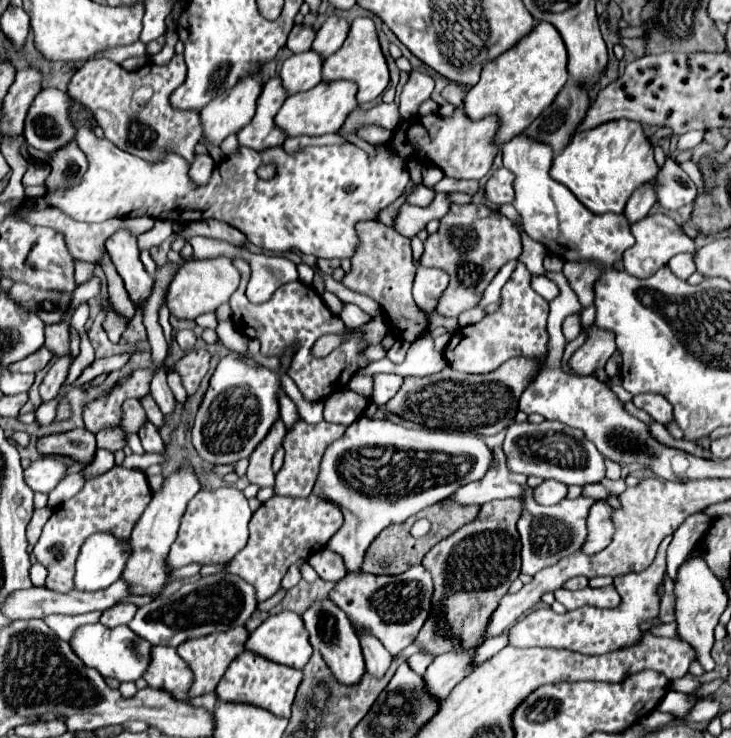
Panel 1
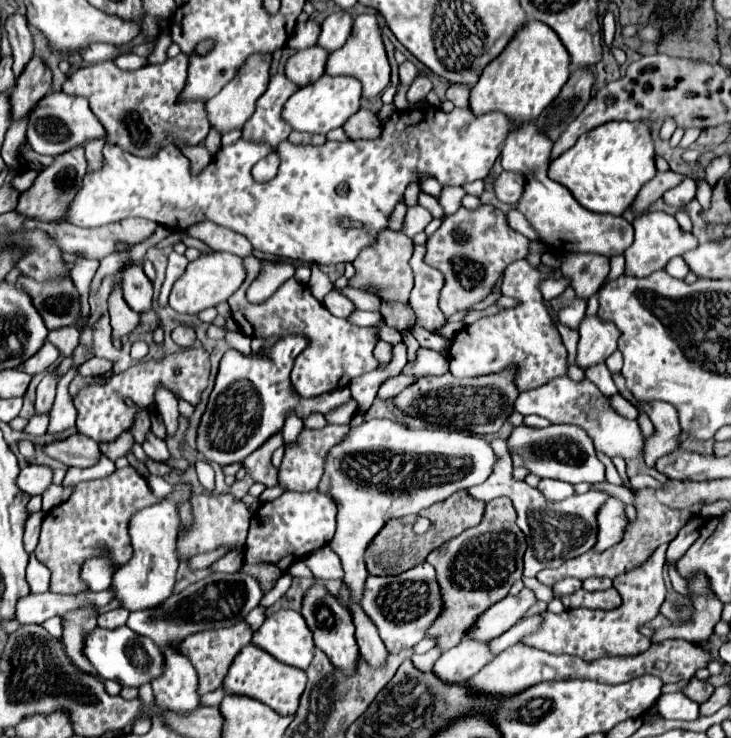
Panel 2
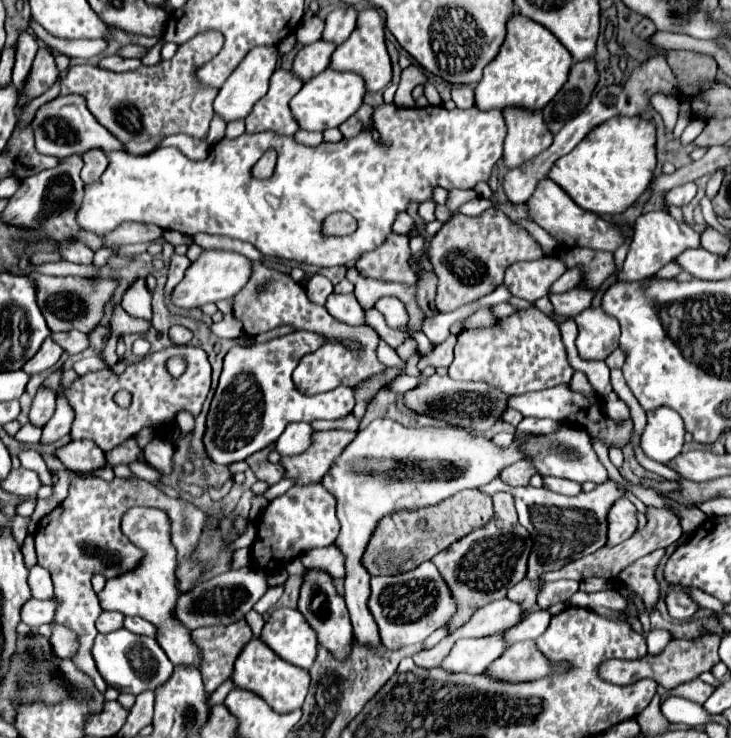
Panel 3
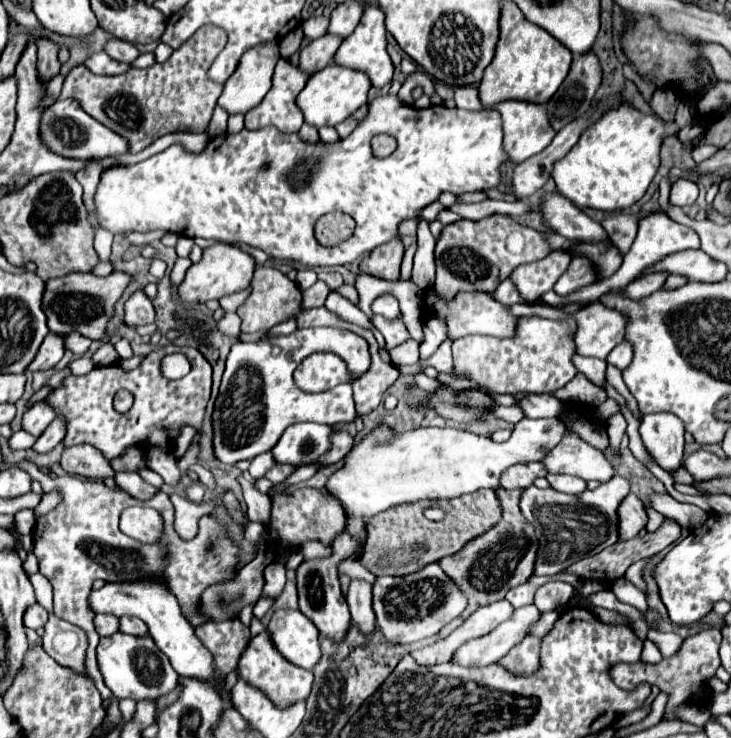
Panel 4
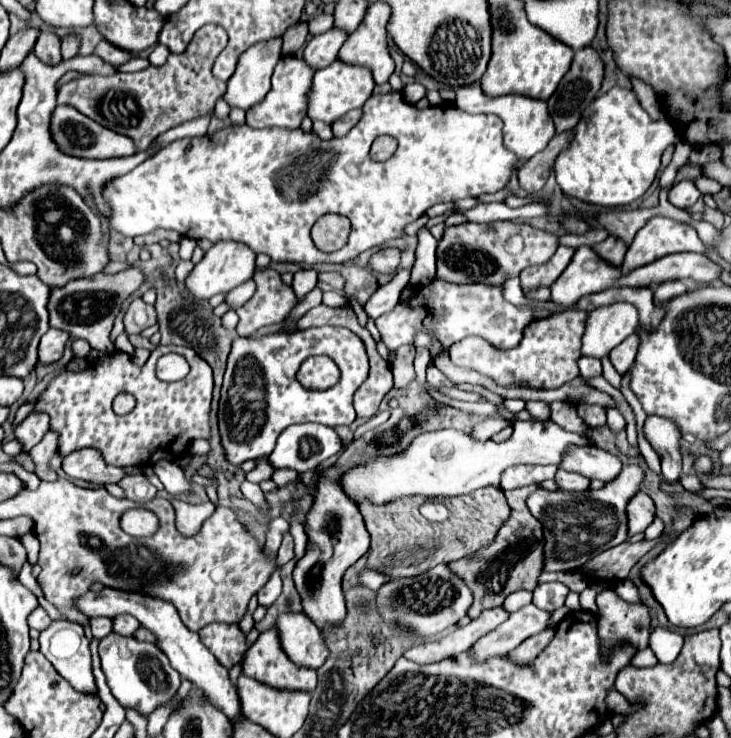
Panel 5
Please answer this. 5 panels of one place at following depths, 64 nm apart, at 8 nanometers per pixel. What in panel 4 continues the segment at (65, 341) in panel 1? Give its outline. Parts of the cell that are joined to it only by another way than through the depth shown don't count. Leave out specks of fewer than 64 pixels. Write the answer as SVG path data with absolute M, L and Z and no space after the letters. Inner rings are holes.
M72 332L72 334L64 336L64 340L66 340L66 348L68 348L68 350L72 350L76 356L86 354L86 352L88 352L88 348L90 348L90 340L84 340L84 336L78 336L76 332Z

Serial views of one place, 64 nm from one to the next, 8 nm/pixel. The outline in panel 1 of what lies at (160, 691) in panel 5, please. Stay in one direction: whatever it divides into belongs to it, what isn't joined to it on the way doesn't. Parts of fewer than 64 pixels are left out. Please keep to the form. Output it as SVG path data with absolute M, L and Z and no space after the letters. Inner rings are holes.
M84 624L76 628L72 636L72 650L76 656L88 666L96 668L104 678L116 678L120 682L136 682L142 678L150 666L150 654L152 644L140 636L136 636L128 626L116 626L116 628L104 628L98 624Z

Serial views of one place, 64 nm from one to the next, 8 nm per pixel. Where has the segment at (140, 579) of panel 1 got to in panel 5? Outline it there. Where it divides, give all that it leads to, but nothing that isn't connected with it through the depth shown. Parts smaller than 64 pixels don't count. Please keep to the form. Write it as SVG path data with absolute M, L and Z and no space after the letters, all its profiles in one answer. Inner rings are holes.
M133 508L124 514L122 528L132 536L152 536L156 534L158 522L152 511L146 508ZM104 588L102 592L86 592L86 594L78 596L74 600L74 604L76 604L76 610L82 612L86 618L96 618L96 616L110 618L110 616L118 616L118 614L132 614L138 622L142 622L146 628L150 628L156 634L160 650L168 656L172 668L178 670L182 678L194 682L196 688L206 696L206 700L210 704L214 704L218 710L222 710L230 722L236 722L238 718L242 718L238 688L230 682L228 668L220 666L220 662L214 658L214 654L208 652L208 648L204 648L198 634L188 632L188 628L184 628L176 608L172 608L170 604L164 604L162 600L152 600L152 598L140 596L136 592L120 592L120 590L112 590L112 588Z

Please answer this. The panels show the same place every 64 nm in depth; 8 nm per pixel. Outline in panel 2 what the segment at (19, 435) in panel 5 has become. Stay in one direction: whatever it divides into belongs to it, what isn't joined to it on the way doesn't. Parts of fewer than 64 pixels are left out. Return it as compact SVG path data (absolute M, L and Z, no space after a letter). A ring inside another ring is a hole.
M54 372L44 376L44 380L38 384L36 402L34 402L36 414L48 414L52 410L54 396L56 396L56 384L58 384L58 376Z

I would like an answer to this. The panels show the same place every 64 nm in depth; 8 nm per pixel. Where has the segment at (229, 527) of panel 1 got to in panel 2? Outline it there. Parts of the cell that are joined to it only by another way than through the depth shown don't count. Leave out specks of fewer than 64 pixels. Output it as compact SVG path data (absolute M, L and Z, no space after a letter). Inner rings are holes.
M200 494L192 498L192 514L194 514L194 526L178 538L178 558L182 556L192 558L196 554L212 552L222 544L228 544L232 548L244 546L252 514L242 500L234 498L232 494L220 494L220 496Z

